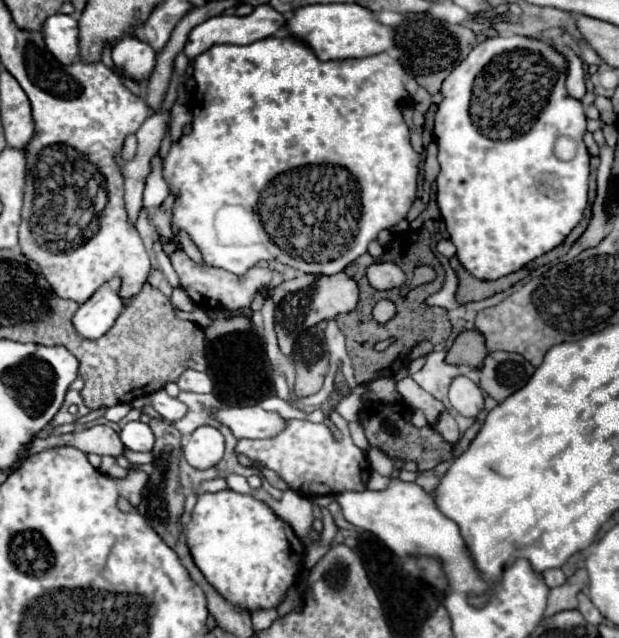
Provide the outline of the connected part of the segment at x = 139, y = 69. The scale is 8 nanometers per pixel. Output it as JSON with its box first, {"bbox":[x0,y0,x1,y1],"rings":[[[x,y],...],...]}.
{"bbox":[112,35,156,81],"rings":[[[122,35],[112,45],[112,61],[120,71],[124,71],[126,77],[134,81],[144,81],[154,69],[156,51],[134,35]]]}

